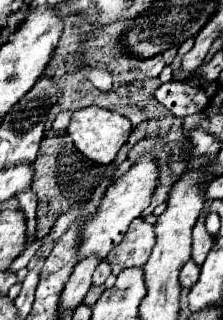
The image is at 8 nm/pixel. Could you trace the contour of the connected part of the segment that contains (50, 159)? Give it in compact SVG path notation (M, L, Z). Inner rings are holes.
M57 135L57 137L45 137L41 141L41 149L39 149L39 155L37 155L33 167L35 167L35 175L33 175L31 189L39 197L35 239L43 239L49 235L51 227L55 225L55 221L61 213L69 211L73 205L81 205L83 201L87 201L91 197L91 193L103 179L105 165L97 165L97 163L85 159L75 149L69 135Z

